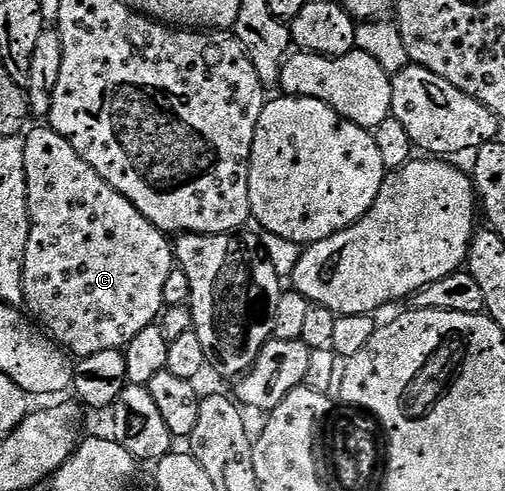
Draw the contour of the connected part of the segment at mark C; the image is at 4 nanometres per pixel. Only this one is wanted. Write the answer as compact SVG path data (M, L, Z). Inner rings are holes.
M39 124L36 130L30 130L23 138L27 207L31 221L24 256L26 313L76 359L106 350L122 351L145 328L156 325L165 310L165 280L177 266L172 243L168 235L145 220L121 192L101 180L101 176L77 156L73 144L69 144L65 136L47 124Z

